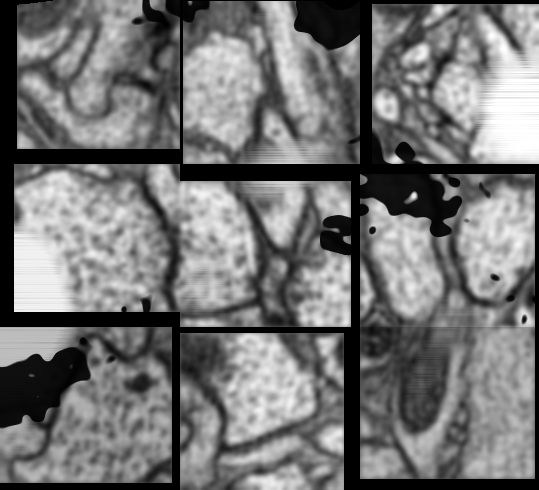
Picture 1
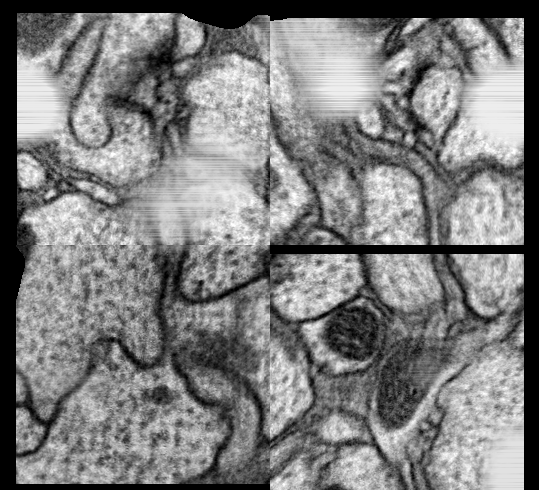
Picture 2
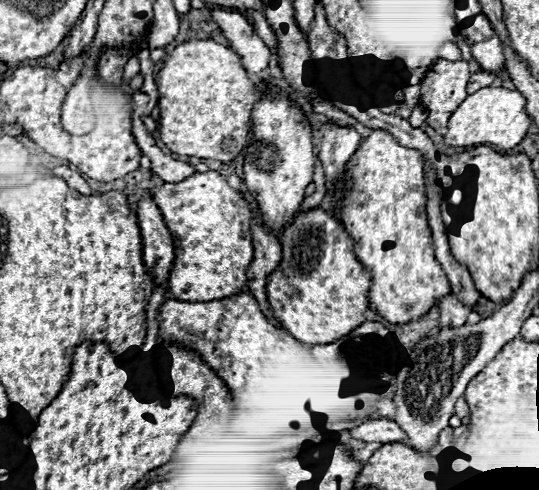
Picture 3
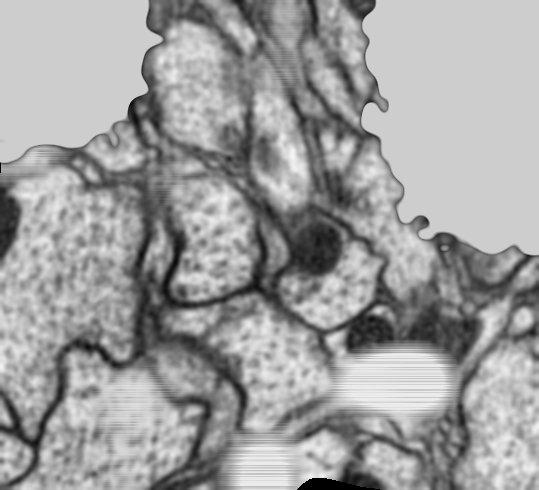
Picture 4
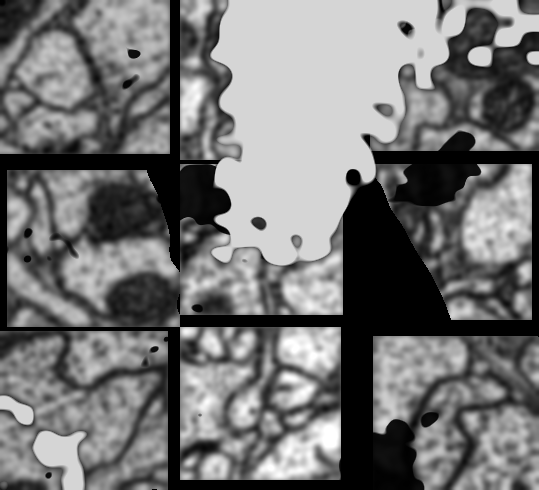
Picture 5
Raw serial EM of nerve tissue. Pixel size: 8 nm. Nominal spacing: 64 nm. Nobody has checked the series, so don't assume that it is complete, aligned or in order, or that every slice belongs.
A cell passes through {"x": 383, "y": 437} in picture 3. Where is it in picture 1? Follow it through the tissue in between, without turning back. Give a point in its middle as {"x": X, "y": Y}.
{"x": 336, "y": 439}

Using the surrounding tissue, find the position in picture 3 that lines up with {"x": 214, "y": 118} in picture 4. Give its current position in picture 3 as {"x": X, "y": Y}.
{"x": 211, "y": 128}

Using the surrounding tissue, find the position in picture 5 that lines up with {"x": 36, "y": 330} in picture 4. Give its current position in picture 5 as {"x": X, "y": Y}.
{"x": 75, "y": 417}

